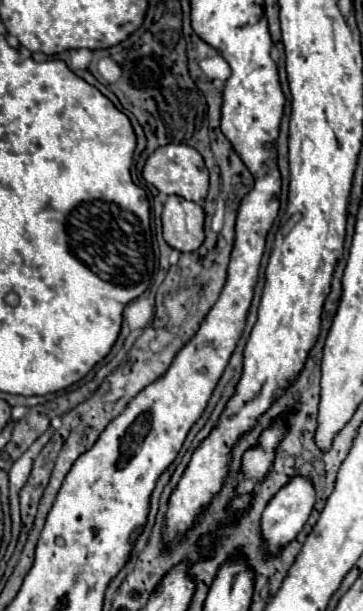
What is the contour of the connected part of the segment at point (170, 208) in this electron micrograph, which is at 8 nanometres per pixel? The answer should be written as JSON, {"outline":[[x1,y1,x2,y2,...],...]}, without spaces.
{"outline":[[169,195,161,213,163,239,169,247,181,253,197,251,205,239,203,221,205,213,201,205,177,195]]}

